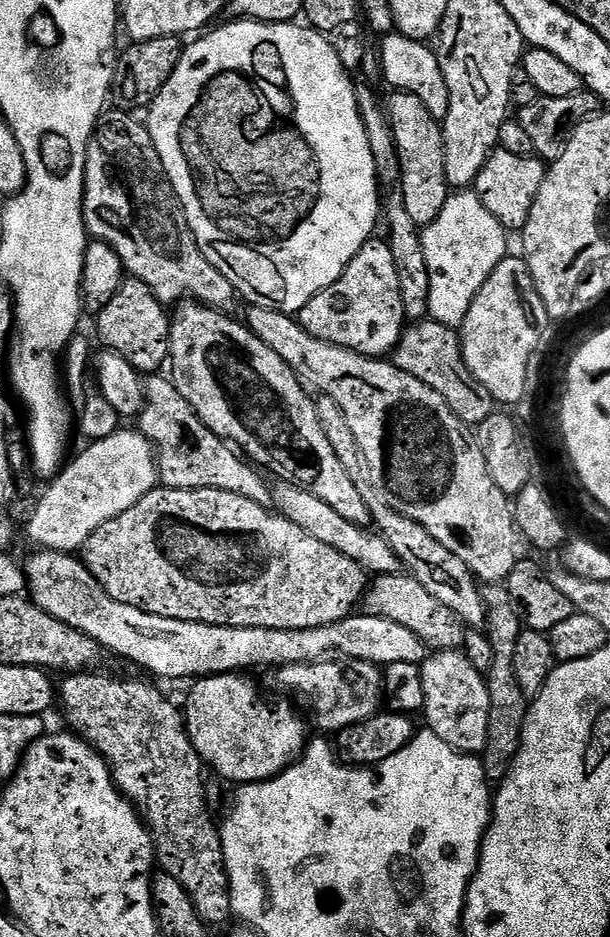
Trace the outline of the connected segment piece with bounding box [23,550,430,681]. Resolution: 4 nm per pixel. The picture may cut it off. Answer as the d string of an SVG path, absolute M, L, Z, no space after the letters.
M33 552L33 556L23 565L27 576L26 592L32 603L46 614L58 618L58 622L94 638L107 653L110 651L125 656L164 680L191 681L213 674L236 674L258 664L311 664L313 660L323 660L333 654L349 660L369 660L381 666L394 662L421 665L430 655L430 649L418 634L414 634L414 630L408 630L398 622L390 622L390 618L367 614L353 614L337 624L306 630L227 628L178 618L162 618L158 614L138 610L138 606L126 606L126 602L110 598L94 574L90 574L83 559L73 553Z

